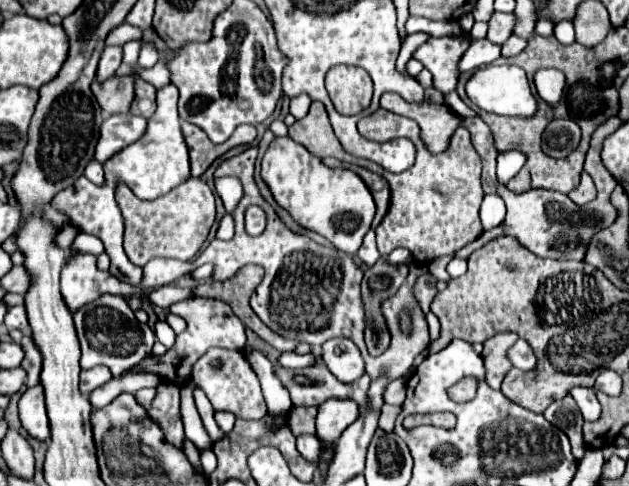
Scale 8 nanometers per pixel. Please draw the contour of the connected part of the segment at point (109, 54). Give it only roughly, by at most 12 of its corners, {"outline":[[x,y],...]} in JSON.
{"outline":[[104,47],[96,81],[112,77],[122,63],[122,47]]}

